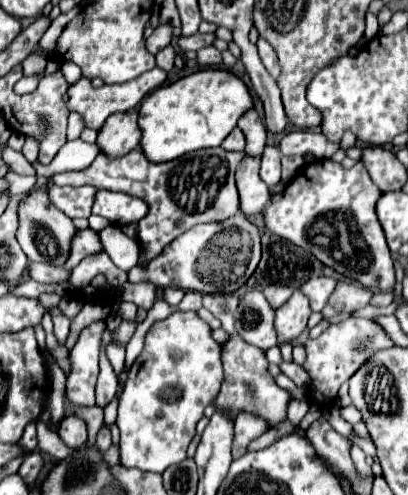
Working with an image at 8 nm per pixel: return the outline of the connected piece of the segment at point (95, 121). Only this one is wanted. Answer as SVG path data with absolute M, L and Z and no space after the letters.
M155 66L153 70L149 70L149 72L145 72L145 74L141 74L141 76L133 78L133 80L129 80L129 82L105 84L105 86L101 86L101 88L93 88L89 78L81 78L81 80L79 80L77 84L73 84L73 86L69 88L69 92L67 92L67 94L69 94L67 108L69 108L69 112L77 112L87 128L99 130L99 128L103 126L103 122L105 122L111 114L133 110L149 92L153 92L155 88L159 88L159 86L165 82L165 78L167 78L167 72L165 72L163 68L157 68L157 66Z

